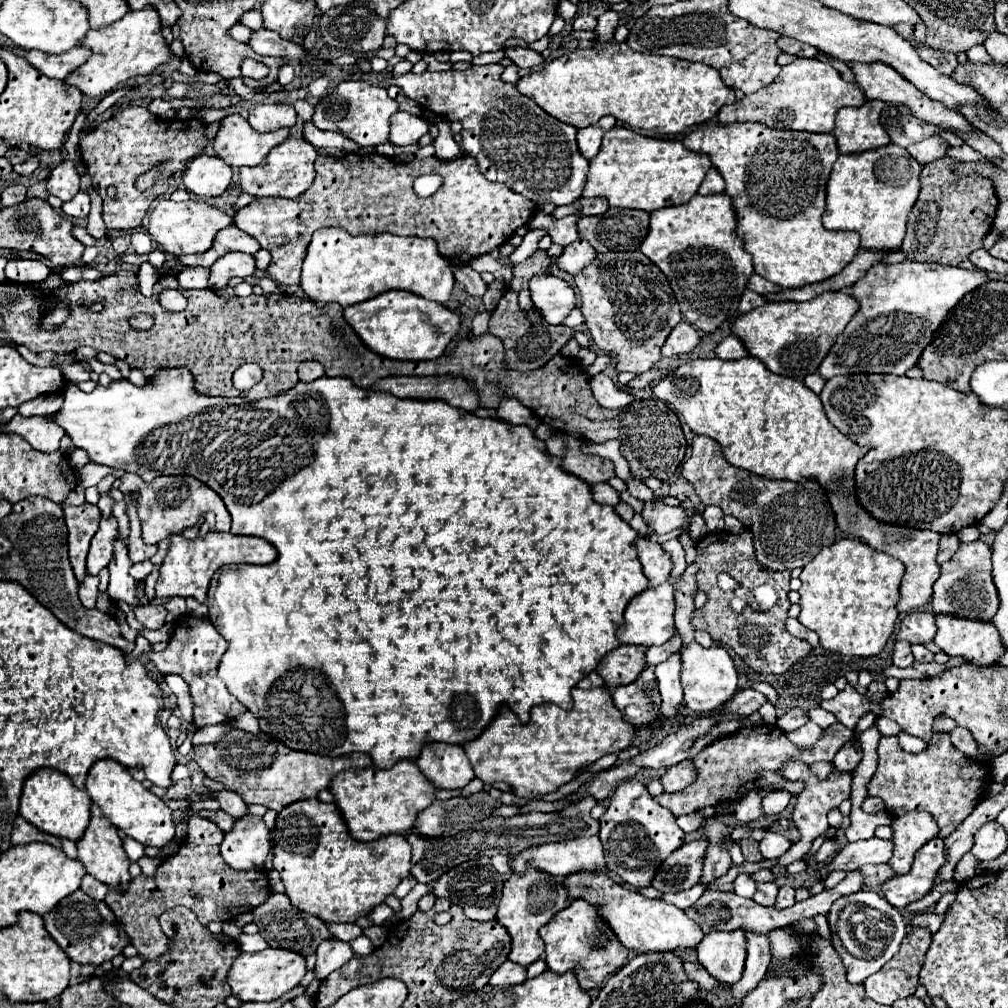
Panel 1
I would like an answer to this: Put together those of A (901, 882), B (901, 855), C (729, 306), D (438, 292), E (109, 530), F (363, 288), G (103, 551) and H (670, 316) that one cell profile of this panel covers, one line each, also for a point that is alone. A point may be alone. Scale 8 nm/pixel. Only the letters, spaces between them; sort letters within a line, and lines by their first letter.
A
B
C
D F
E G
H

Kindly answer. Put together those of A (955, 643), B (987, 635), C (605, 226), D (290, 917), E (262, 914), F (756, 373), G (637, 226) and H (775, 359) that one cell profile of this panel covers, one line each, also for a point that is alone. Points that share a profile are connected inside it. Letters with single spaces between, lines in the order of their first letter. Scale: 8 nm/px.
A B
C G
D E
F
H

